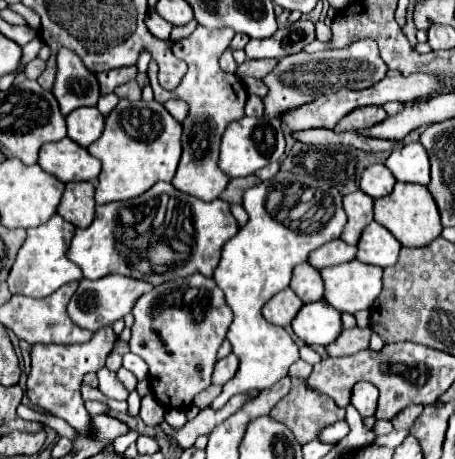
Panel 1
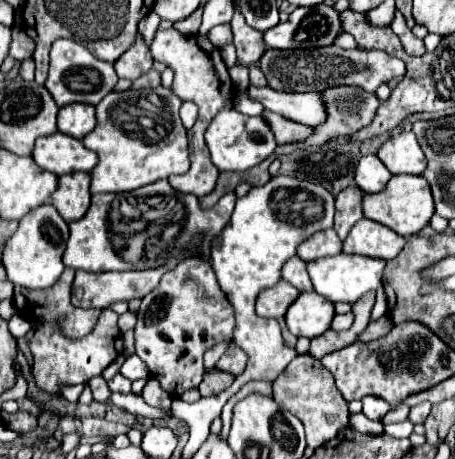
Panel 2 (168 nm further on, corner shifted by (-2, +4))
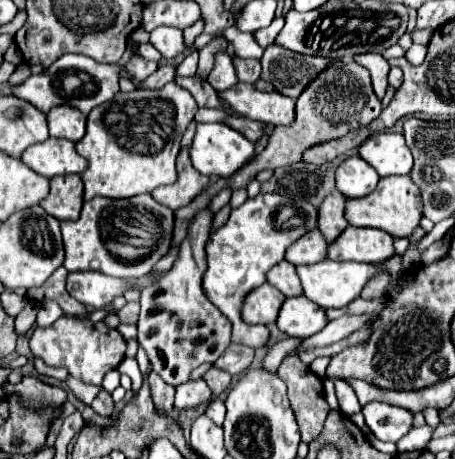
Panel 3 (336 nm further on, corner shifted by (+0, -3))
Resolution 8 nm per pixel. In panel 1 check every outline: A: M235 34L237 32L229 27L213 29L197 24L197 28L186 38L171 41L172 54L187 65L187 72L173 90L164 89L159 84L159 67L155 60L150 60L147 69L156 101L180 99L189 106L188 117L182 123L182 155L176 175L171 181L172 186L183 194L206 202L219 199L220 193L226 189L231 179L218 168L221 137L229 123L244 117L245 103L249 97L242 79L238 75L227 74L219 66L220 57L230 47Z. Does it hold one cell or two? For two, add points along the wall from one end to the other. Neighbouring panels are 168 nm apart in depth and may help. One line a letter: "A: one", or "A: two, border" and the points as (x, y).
A: one

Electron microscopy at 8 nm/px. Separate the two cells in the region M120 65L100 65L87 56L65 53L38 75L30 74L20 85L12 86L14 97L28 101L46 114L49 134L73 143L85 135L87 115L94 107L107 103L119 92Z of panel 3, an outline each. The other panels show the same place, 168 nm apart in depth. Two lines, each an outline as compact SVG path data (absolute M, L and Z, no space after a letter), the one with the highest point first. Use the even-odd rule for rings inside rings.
M65 53L45 68L38 75L30 74L20 85L12 86L14 97L28 101L36 110L46 114L52 107L71 105L87 116L94 107L107 103L119 92L120 65L100 65L87 56L76 53Z
M71 105L52 107L46 113L46 121L52 137L68 139L68 141L77 143L85 135L87 116Z

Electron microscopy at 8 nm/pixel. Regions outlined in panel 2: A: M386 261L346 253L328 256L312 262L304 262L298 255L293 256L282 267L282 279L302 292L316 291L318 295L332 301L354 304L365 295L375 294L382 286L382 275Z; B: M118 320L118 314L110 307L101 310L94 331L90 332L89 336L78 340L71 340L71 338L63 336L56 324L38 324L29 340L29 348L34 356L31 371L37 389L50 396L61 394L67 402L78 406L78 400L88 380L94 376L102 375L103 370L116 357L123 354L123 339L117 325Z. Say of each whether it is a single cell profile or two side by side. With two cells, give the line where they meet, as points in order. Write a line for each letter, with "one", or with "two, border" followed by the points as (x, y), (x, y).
A: two, border (307, 263), (307, 274), (314, 290)
B: two, border (84, 385), (82, 383), (75, 383), (65, 386), (61, 390), (61, 395)

